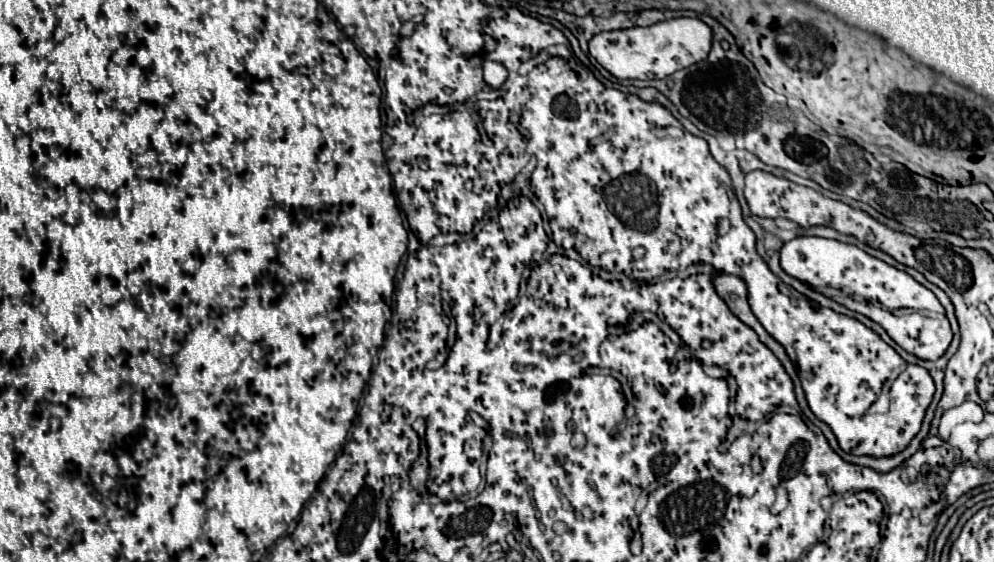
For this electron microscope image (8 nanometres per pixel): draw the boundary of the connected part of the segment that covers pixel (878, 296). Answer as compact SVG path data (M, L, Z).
M802 235L782 245L780 263L788 275L812 285L816 291L832 297L844 307L880 323L904 351L920 359L936 361L944 355L952 341L952 329L938 297L906 271L900 271L868 255L856 245L844 245L840 241L826 241L822 237Z

